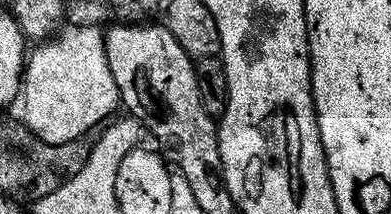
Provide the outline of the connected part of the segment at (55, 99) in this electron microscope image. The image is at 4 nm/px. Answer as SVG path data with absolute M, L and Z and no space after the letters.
M66 26L54 36L40 41L32 54L30 51L21 83L22 121L36 138L49 145L65 144L74 138L84 137L91 132L87 130L93 129L98 122L106 123L112 117L110 114L114 112L115 106L117 110L120 105L117 84L113 80L113 72L109 72L103 47L104 31L95 26Z

